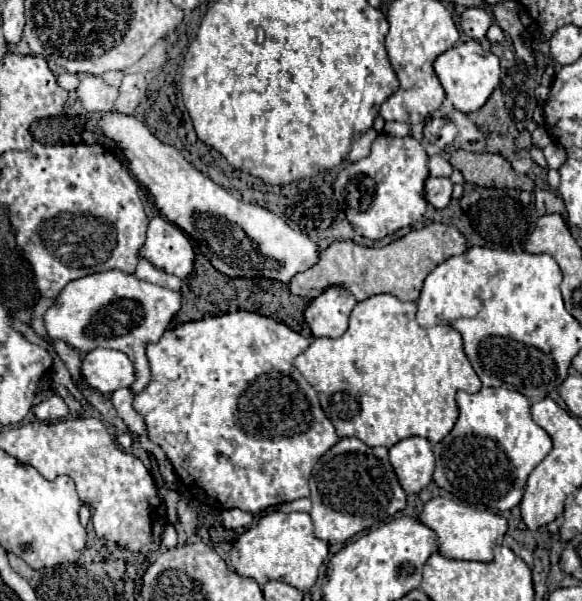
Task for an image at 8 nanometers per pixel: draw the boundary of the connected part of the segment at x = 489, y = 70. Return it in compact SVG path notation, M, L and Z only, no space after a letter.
M463 41L463 43L457 43L455 47L447 49L445 53L441 53L435 59L433 69L445 89L447 99L461 113L473 113L473 111L481 109L483 103L493 93L493 89L497 87L499 75L501 75L499 57L493 55L491 51L485 51L477 41Z

